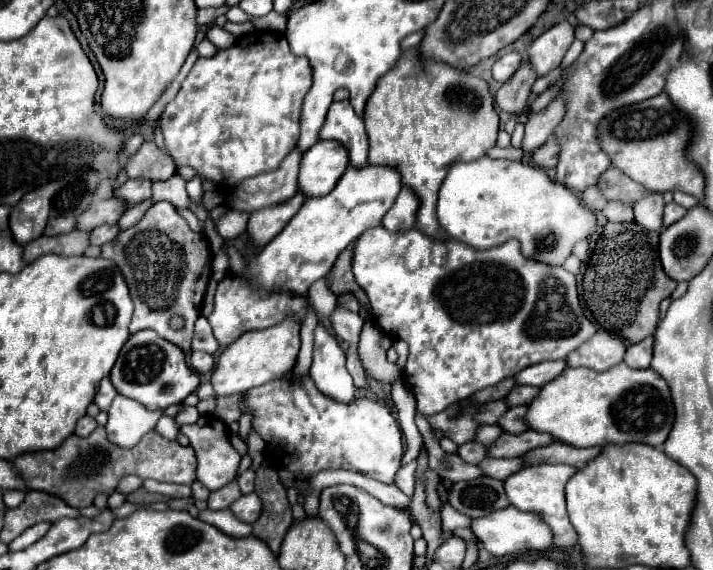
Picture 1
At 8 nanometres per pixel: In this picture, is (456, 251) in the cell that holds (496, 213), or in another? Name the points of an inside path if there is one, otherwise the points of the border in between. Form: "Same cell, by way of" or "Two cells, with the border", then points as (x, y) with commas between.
Two cells, with the border (450, 239), (467, 243), (467, 246), (472, 246), (476, 249), (489, 249), (509, 240)

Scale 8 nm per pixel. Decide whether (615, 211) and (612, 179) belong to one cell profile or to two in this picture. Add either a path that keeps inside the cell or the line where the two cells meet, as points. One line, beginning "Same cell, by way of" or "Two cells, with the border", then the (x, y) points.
Two cells, with the border (610, 201), (622, 202), (623, 204), (633, 207)

